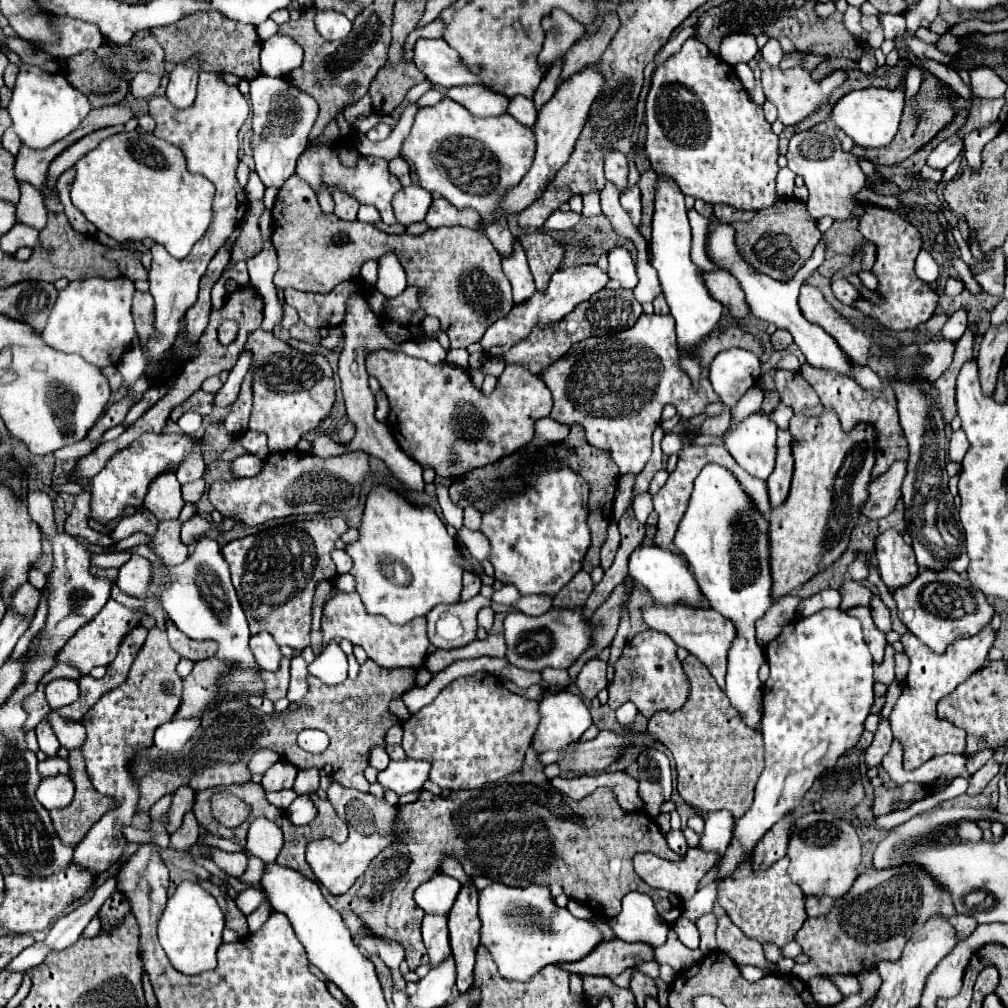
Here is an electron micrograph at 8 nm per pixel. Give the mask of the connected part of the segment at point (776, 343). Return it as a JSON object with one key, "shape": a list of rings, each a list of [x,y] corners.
{"shape":[[[782,329],[776,330],[771,335],[770,340],[776,350],[784,350],[793,342],[791,334]]]}

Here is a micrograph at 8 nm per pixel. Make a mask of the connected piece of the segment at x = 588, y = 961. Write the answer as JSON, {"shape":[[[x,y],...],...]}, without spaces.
{"shape":[[[615,939],[597,945],[581,961],[561,963],[559,967],[567,973],[577,973],[577,975],[617,977],[623,969],[631,967],[639,959],[653,959],[653,947],[649,947],[647,943],[625,943]]]}

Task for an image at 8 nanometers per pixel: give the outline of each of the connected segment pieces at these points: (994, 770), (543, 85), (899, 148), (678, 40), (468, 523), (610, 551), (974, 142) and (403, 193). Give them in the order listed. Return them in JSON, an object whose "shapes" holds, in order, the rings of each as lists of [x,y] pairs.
{"shapes":[[[[993,758],[990,759],[980,770],[972,775],[967,795],[969,797],[977,797],[989,781],[998,774],[999,770],[1000,764]]],[[[558,59],[555,65],[546,73],[541,81],[538,89],[536,90],[533,101],[537,111],[551,99],[557,89],[557,85],[561,83],[559,75],[561,73],[563,60]]],[[[925,73],[925,79],[921,83],[919,93],[913,97],[911,105],[905,107],[905,113],[903,113],[903,119],[901,119],[901,129],[899,129],[899,135],[895,137],[895,143],[891,143],[891,147],[881,147],[881,149],[865,149],[865,147],[855,145],[851,149],[851,155],[857,157],[857,159],[863,157],[863,159],[867,159],[875,165],[893,167],[893,165],[901,163],[903,159],[907,159],[909,155],[913,155],[925,143],[929,143],[953,119],[953,115],[955,115],[955,111],[949,105],[949,97],[947,97],[947,91],[945,91],[943,83],[935,75]]],[[[691,26],[691,27],[686,27],[684,28],[677,36],[675,36],[674,38],[670,39],[660,50],[660,52],[658,53],[656,60],[655,60],[655,64],[656,66],[662,64],[664,61],[666,61],[671,55],[677,53],[683,43],[690,37],[694,37],[695,36],[695,27]]],[[[469,507],[469,509],[465,511],[465,527],[467,527],[467,529],[473,529],[473,531],[481,527],[481,513],[479,513],[477,509]]],[[[611,521],[609,523],[609,531],[607,531],[607,539],[601,547],[601,567],[607,569],[611,567],[611,559],[615,557],[615,551],[619,547],[619,531],[617,531],[617,523]]],[[[995,121],[991,127],[987,129],[979,129],[973,131],[965,137],[965,157],[967,157],[967,167],[971,167],[971,171],[979,171],[981,167],[981,157],[979,151],[987,145],[987,141],[991,141],[997,133],[1001,131],[999,121]]],[[[419,185],[403,187],[393,197],[395,217],[405,227],[415,221],[423,221],[429,205],[431,205],[431,193]]]]}

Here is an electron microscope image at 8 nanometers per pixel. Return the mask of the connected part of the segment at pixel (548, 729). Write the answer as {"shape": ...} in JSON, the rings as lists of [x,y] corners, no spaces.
{"shape":[[[557,691],[557,693],[547,693],[541,701],[539,701],[539,715],[541,715],[541,721],[539,721],[539,727],[533,735],[533,751],[535,753],[543,753],[543,751],[549,751],[549,749],[563,749],[565,745],[569,743],[577,743],[581,739],[581,735],[593,725],[593,717],[587,709],[587,705],[583,703],[583,699],[571,691]]]}

